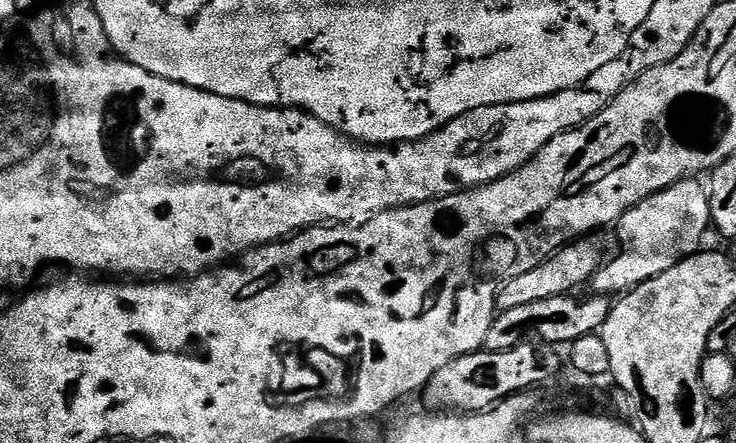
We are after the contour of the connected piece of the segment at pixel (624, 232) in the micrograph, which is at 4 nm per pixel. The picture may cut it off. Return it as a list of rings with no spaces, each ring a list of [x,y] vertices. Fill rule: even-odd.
[[[696,178],[680,180],[674,186],[640,201],[620,219],[614,228],[616,244],[620,249],[613,256],[611,253],[600,265],[600,269],[592,275],[590,288],[592,288],[593,293],[611,297],[612,292],[616,292],[615,294],[630,292],[642,282],[670,270],[679,260],[685,260],[701,247],[700,239],[707,234],[708,228],[710,232],[710,225],[712,224],[712,201],[709,189],[705,185],[703,188],[699,184],[700,182]]]

